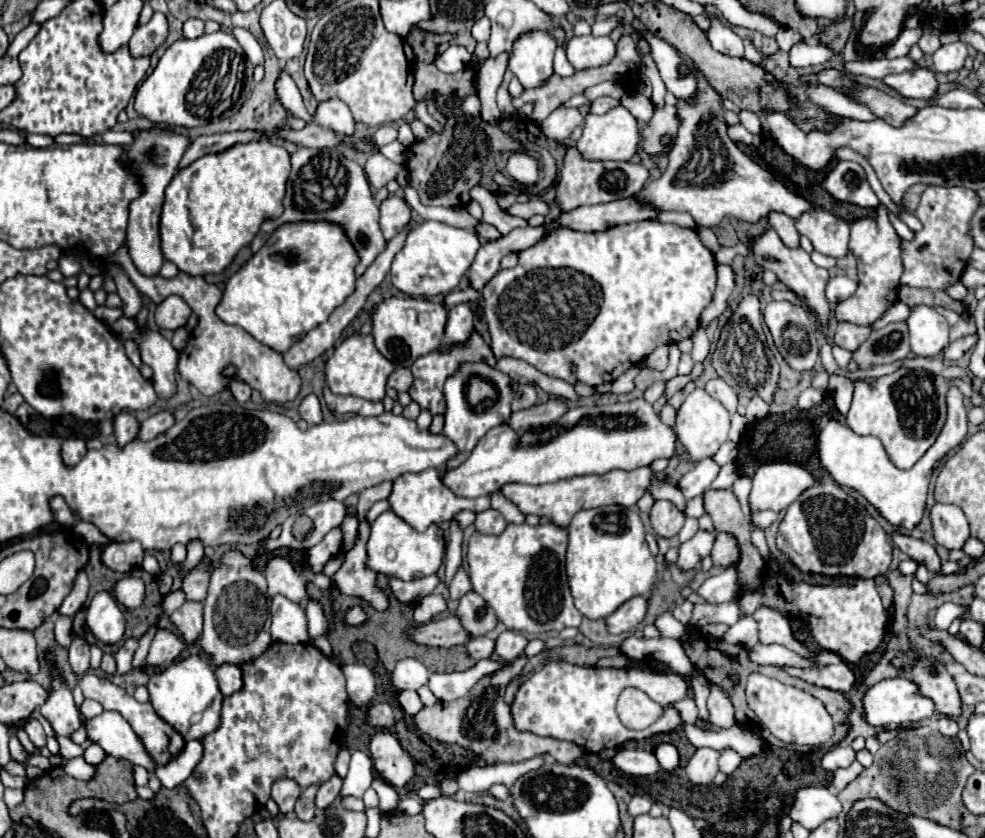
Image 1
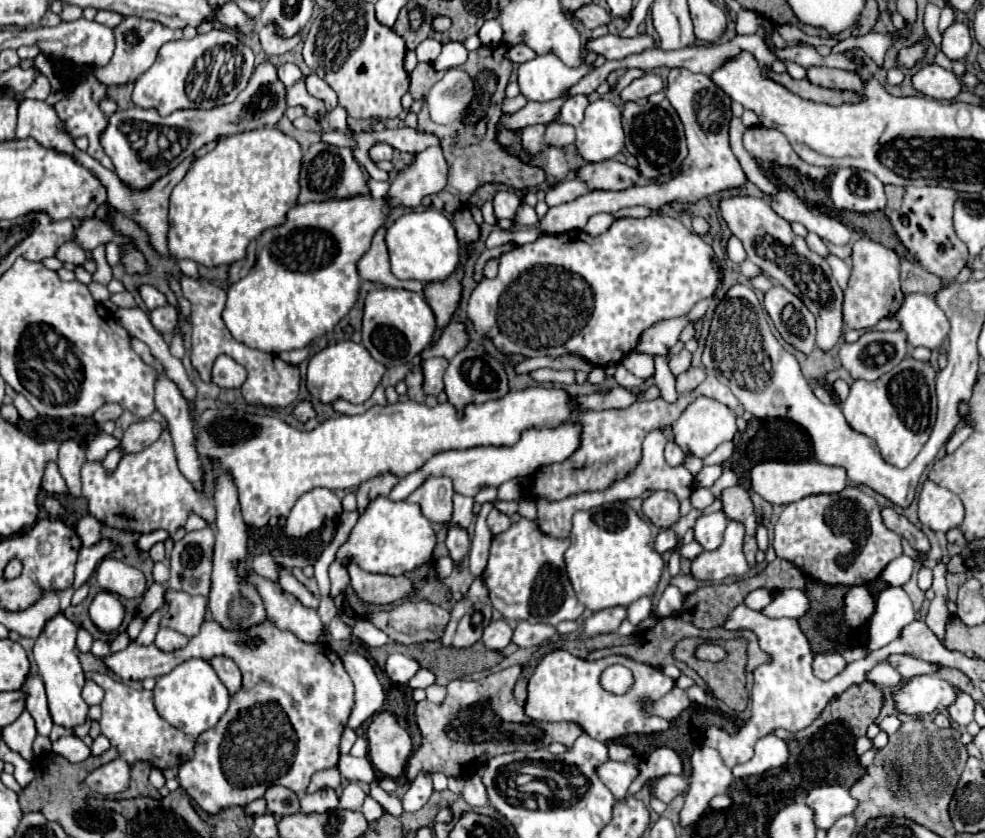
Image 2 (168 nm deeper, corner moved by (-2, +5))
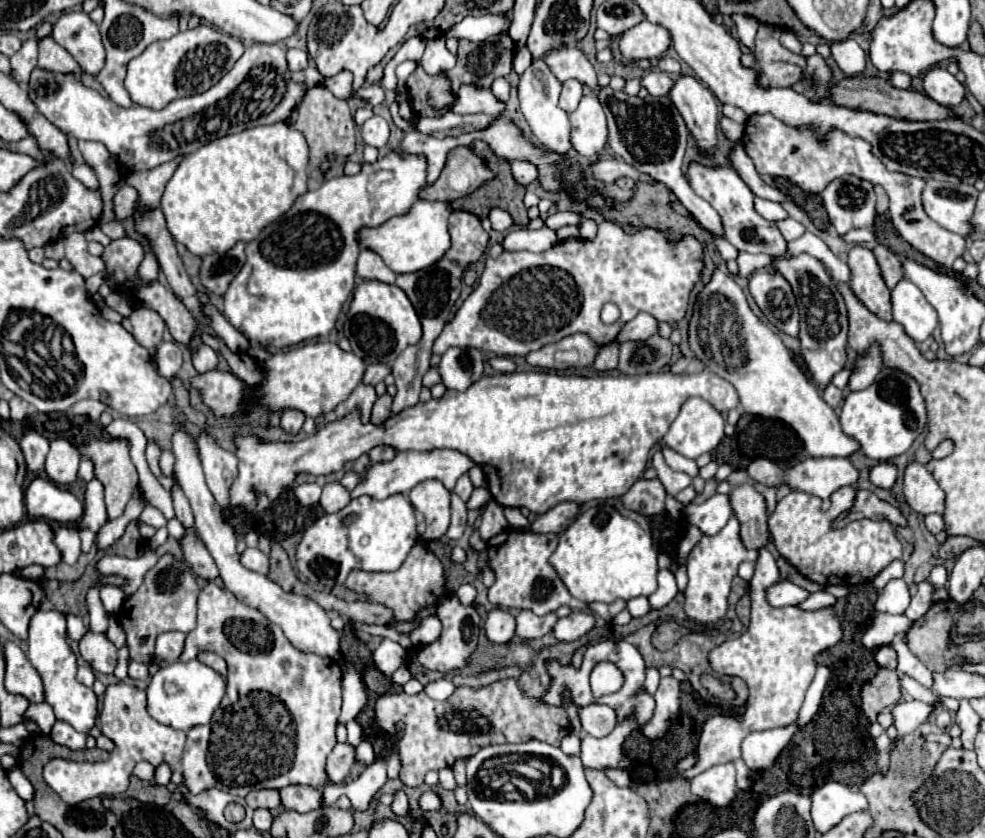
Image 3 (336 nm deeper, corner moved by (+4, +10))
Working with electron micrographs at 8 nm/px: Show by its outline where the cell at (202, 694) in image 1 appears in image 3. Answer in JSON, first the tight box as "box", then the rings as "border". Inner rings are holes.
{"box":[148,660,226,730],"border":[[[200,660],[190,662],[172,662],[162,666],[150,680],[148,688],[148,712],[160,724],[172,726],[176,730],[190,730],[200,724],[210,724],[214,710],[220,706],[220,700],[226,692],[226,680],[202,664]]]}

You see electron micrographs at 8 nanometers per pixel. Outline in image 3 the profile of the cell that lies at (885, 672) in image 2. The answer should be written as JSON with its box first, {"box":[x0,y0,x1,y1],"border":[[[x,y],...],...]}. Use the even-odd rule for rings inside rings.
{"box":[900,674,936,702],"border":[[[900,674],[900,686],[904,693],[902,695],[907,695],[909,698],[907,700],[924,700],[924,702],[934,702],[936,694],[930,692],[928,688],[924,688],[922,684],[918,684],[914,678],[906,676],[906,674]]]}

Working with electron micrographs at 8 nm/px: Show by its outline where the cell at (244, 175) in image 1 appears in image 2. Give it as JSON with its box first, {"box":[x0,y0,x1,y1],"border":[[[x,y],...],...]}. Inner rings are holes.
{"box":[168,127,302,265],"border":[[[264,127],[248,133],[238,133],[220,139],[218,145],[196,159],[184,179],[172,189],[170,197],[170,231],[168,247],[176,259],[192,259],[198,265],[230,265],[244,257],[244,251],[252,239],[262,231],[284,223],[286,213],[300,195],[300,167],[302,149],[298,141],[278,131],[276,127]]]}

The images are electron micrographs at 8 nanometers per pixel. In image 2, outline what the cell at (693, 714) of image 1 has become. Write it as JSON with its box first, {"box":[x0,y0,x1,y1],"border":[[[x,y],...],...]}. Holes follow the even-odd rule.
{"box":[646,687,690,721],"border":[[[674,687],[672,691],[668,691],[668,693],[656,703],[656,714],[654,713],[653,703],[646,703],[646,711],[648,711],[650,715],[660,716],[670,721],[670,719],[678,717],[688,705],[690,705],[690,699],[688,699],[686,691],[680,689],[680,687]]]}

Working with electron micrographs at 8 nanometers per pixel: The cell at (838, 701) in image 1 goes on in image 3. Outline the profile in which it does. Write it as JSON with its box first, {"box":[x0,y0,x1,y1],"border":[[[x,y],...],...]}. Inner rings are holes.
{"box":[860,668,900,724],"border":[[[880,668],[870,682],[862,684],[860,698],[862,698],[862,712],[868,724],[876,722],[878,712],[888,706],[894,706],[900,698],[898,674],[894,670]]]}

